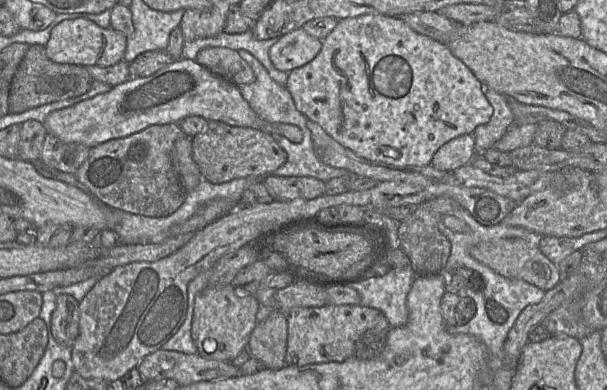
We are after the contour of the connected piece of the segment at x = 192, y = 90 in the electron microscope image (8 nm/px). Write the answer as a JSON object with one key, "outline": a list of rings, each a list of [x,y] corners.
{"outline":[[[181,57],[147,77],[131,77],[110,91],[50,113],[43,125],[47,134],[65,143],[80,143],[93,148],[98,144],[124,138],[151,125],[179,123],[187,116],[200,116],[231,126],[260,130],[262,118],[242,97],[238,86],[202,66]]]}

